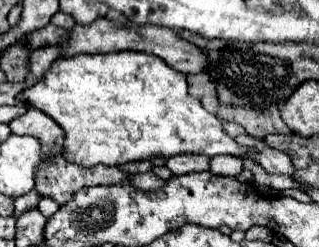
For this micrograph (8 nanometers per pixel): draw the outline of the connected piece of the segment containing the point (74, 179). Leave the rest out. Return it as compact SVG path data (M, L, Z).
M63 154L49 158L38 169L37 190L41 196L53 198L57 204L65 204L71 200L73 192L85 186L101 186L101 184L129 184L125 172L117 166L91 166L83 168L79 164L67 162Z

